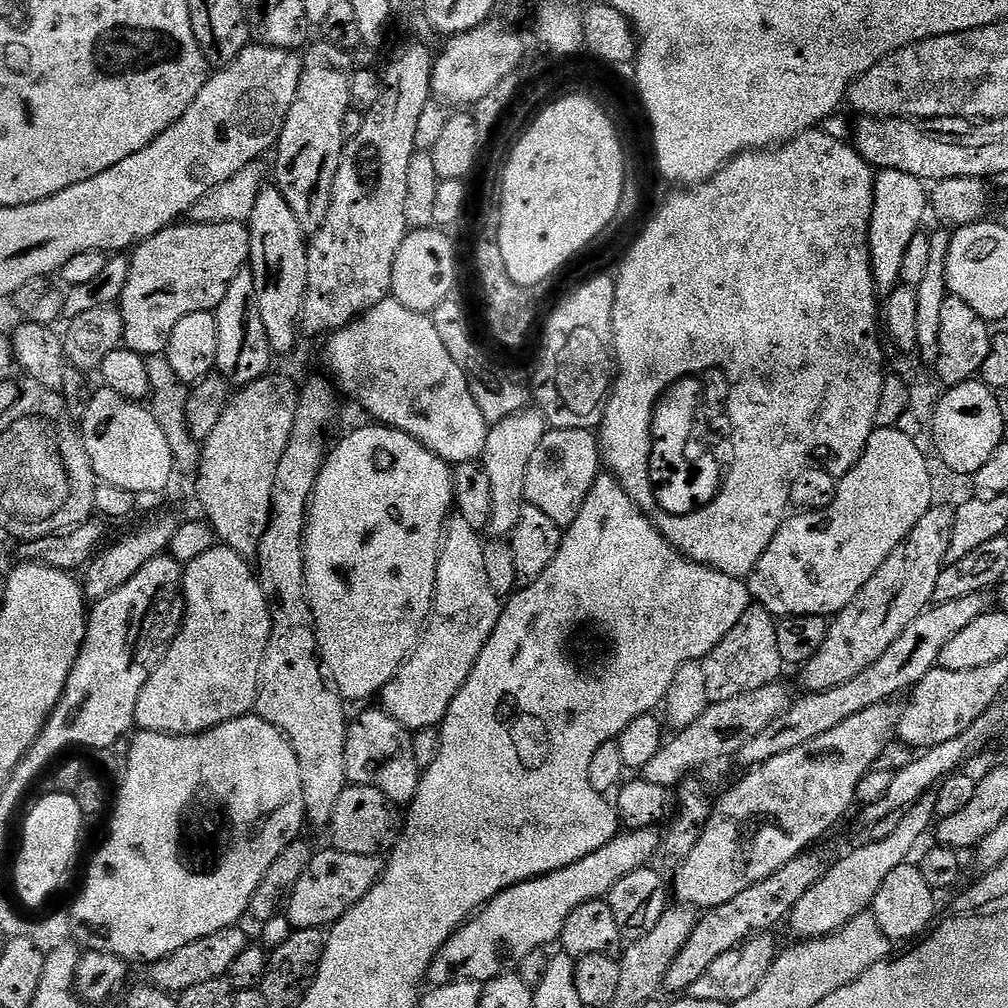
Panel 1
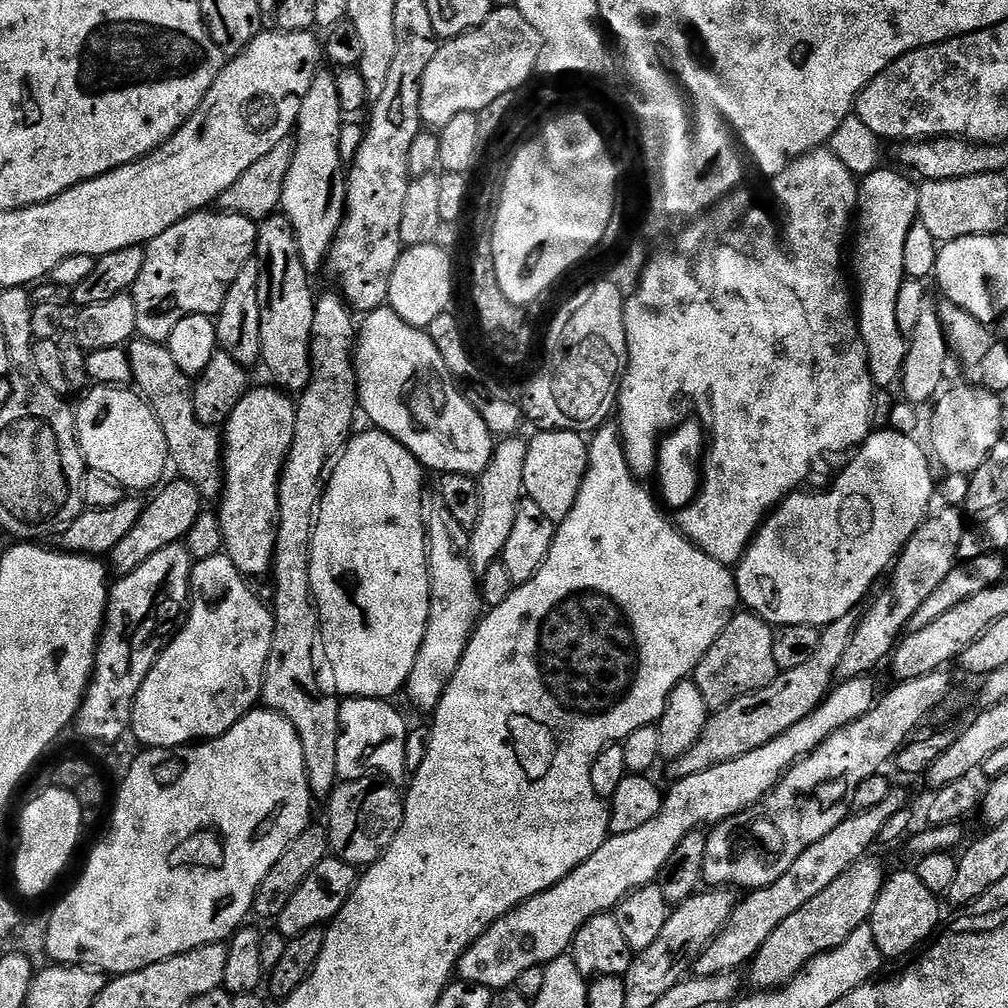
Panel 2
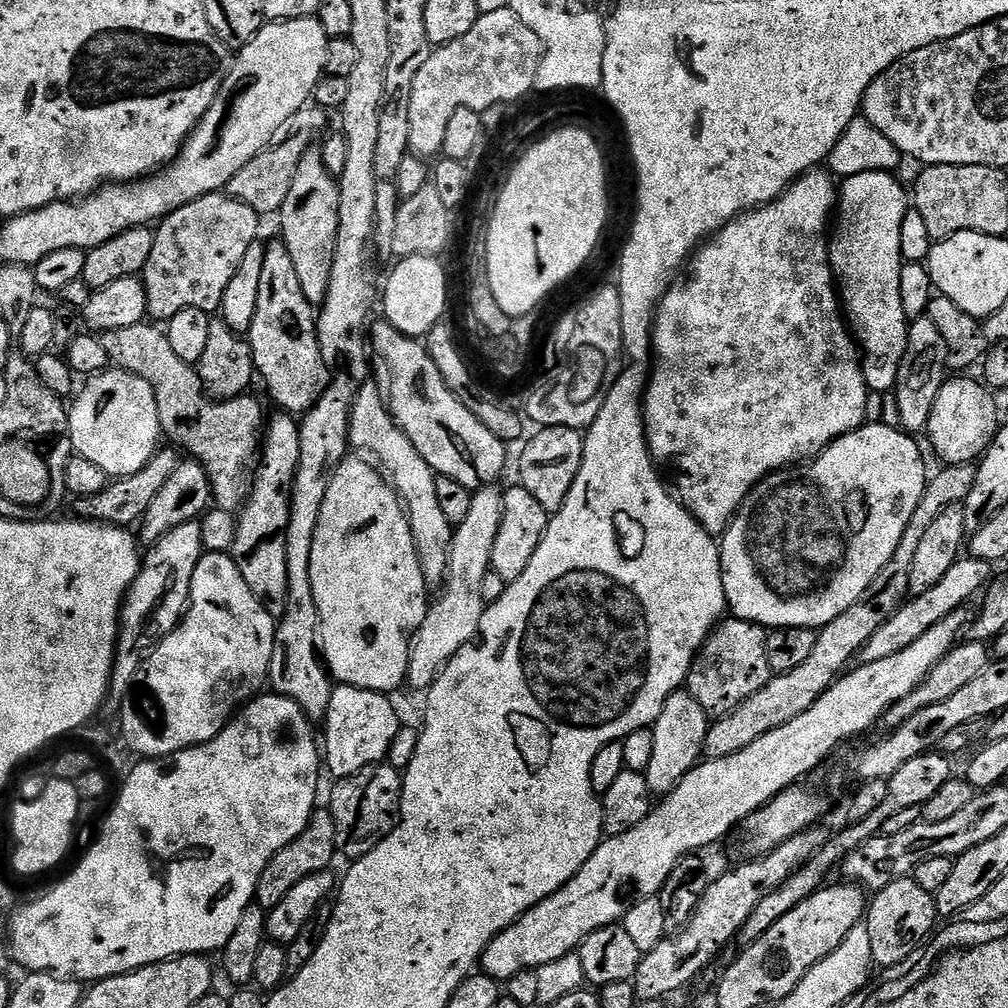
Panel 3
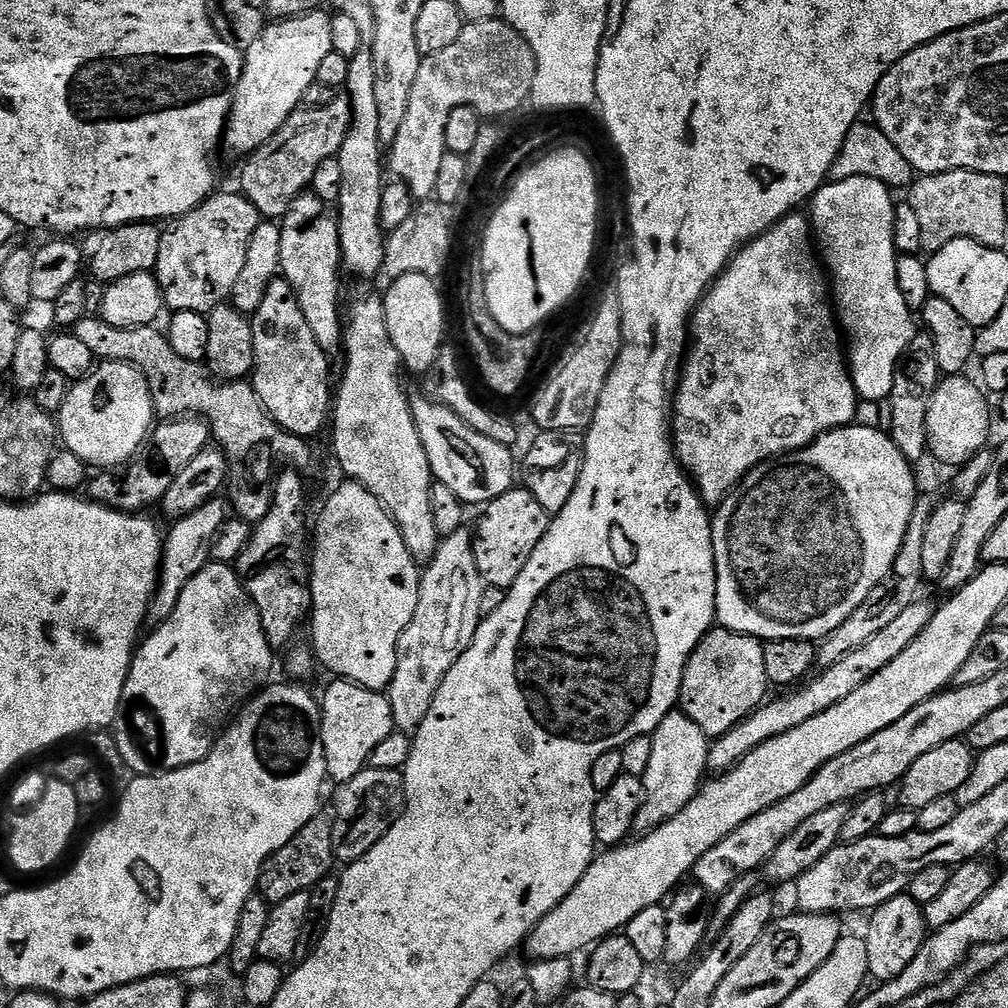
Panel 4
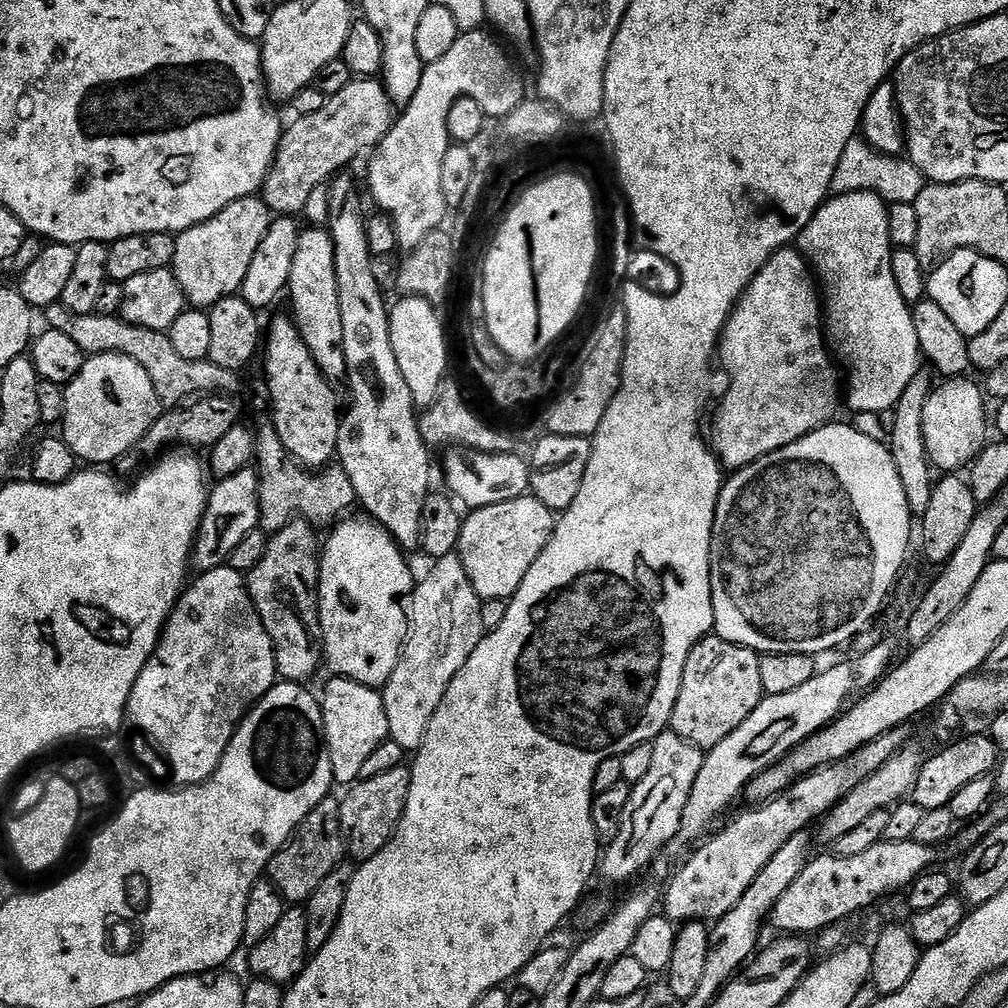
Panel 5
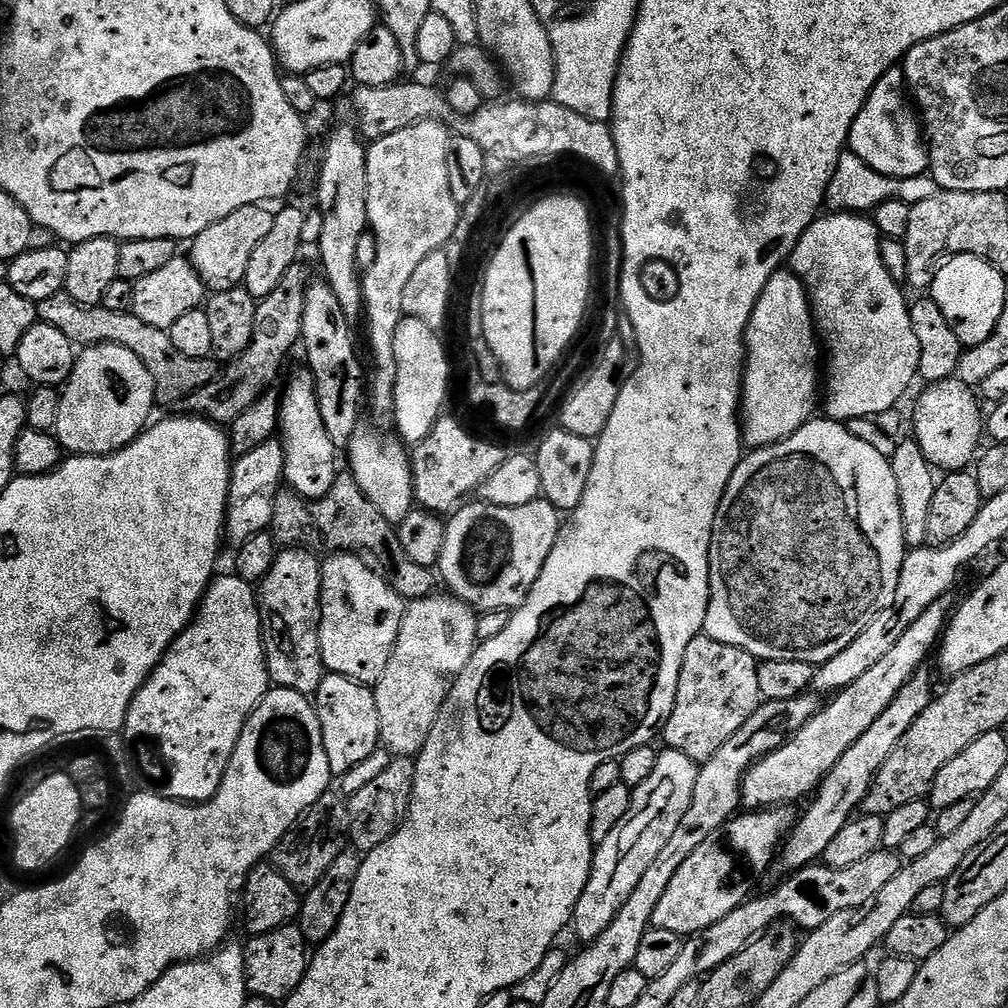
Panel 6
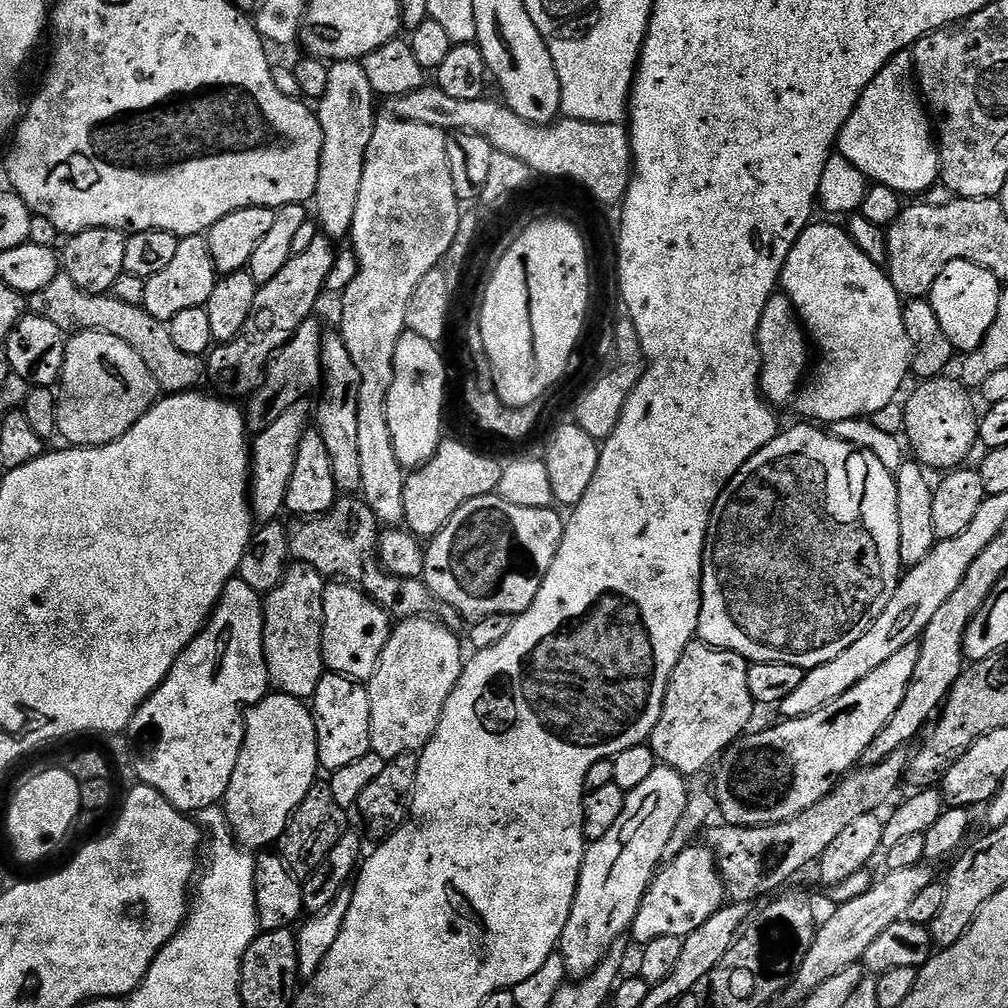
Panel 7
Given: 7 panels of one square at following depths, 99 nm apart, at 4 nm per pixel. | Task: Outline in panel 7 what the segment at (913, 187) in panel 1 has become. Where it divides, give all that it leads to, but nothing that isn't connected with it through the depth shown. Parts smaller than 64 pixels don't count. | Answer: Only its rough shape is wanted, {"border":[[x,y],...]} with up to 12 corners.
{"border":[[813,222],[779,287],[820,361],[820,426],[871,418],[910,376],[902,297],[841,225]]}

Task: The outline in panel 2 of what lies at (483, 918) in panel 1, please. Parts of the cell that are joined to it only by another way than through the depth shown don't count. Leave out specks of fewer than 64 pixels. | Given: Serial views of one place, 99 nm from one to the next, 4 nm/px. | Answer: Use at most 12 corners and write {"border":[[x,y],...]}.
{"border":[[871,675],[742,758],[675,781],[608,840],[464,951],[493,990],[571,949],[653,883],[686,834],[763,800],[878,699]]}

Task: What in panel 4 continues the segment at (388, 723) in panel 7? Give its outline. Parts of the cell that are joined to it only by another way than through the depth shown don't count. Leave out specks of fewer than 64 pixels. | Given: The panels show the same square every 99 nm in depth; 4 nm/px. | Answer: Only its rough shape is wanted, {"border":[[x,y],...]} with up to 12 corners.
{"border":[[467,527],[423,569],[386,695],[414,734],[472,644],[486,587]]}

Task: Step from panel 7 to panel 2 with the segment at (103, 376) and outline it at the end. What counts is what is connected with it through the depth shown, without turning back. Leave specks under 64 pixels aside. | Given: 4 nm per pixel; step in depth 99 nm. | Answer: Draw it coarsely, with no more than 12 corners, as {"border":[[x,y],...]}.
{"border":[[89,387],[75,409],[88,468],[155,489],[170,464],[148,401]]}

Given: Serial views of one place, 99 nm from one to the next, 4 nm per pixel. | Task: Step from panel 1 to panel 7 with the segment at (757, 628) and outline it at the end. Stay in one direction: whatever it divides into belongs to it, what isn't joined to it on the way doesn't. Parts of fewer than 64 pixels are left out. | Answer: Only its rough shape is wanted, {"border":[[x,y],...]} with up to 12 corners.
{"border":[[693,639],[650,737],[685,778],[749,731],[749,661]]}

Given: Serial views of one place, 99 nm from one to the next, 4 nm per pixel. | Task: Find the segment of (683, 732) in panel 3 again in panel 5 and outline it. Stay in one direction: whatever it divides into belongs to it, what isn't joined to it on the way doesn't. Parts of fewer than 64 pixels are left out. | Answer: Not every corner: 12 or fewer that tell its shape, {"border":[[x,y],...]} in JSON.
{"border":[[671,730],[598,865],[639,877],[675,841],[705,753]]}

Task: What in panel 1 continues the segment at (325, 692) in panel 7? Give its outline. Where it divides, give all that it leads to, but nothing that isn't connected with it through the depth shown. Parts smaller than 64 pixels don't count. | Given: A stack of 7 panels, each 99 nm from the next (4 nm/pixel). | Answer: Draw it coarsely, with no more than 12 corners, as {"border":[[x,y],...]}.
{"border":[[383,707],[348,725],[349,784],[411,805],[413,733]]}

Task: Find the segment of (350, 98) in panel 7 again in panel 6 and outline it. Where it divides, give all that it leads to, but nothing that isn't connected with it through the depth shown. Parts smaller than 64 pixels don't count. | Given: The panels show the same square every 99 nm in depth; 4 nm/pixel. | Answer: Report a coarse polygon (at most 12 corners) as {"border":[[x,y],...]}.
{"border":[[351,123],[328,136],[318,251],[349,322],[364,311],[358,238],[368,149]]}

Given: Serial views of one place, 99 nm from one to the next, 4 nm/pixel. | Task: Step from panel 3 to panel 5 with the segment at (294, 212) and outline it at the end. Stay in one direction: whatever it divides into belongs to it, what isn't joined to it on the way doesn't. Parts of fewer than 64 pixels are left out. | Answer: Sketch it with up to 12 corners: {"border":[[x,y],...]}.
{"border":[[301,231],[286,296],[326,382],[347,385],[331,231]]}

